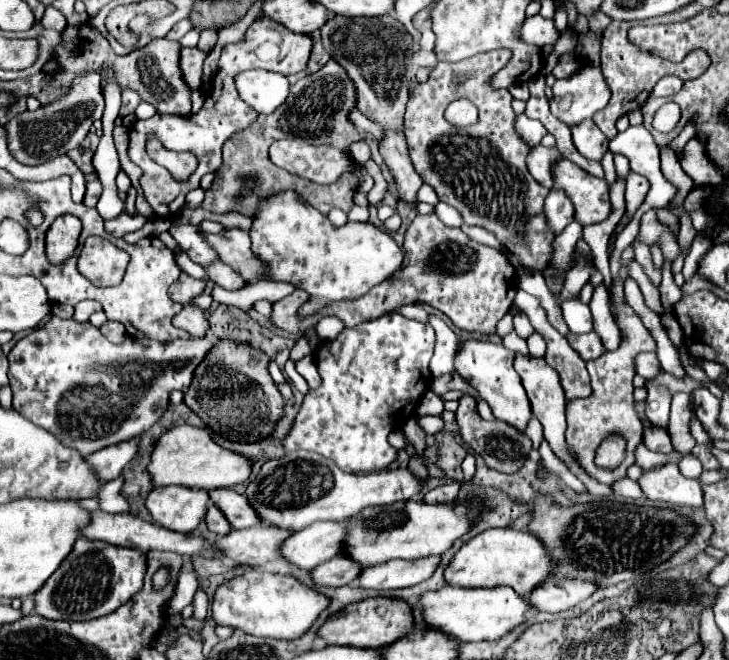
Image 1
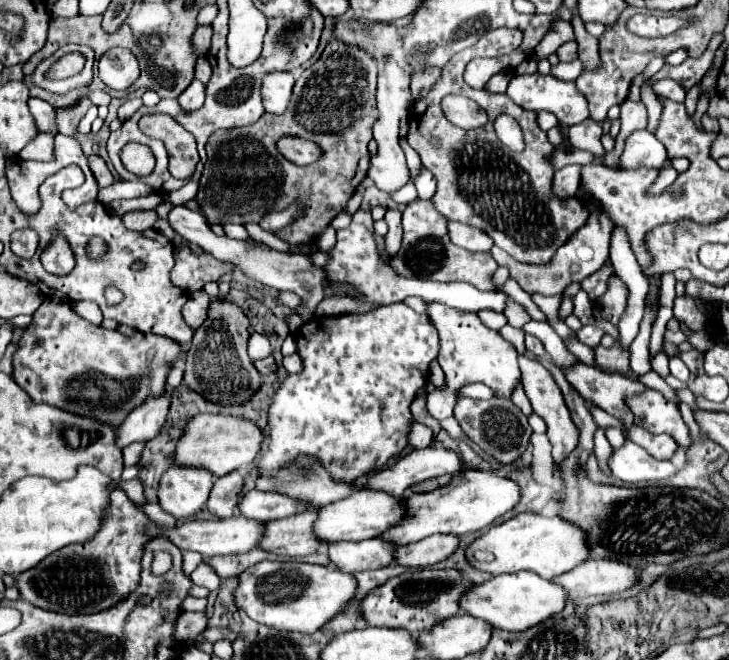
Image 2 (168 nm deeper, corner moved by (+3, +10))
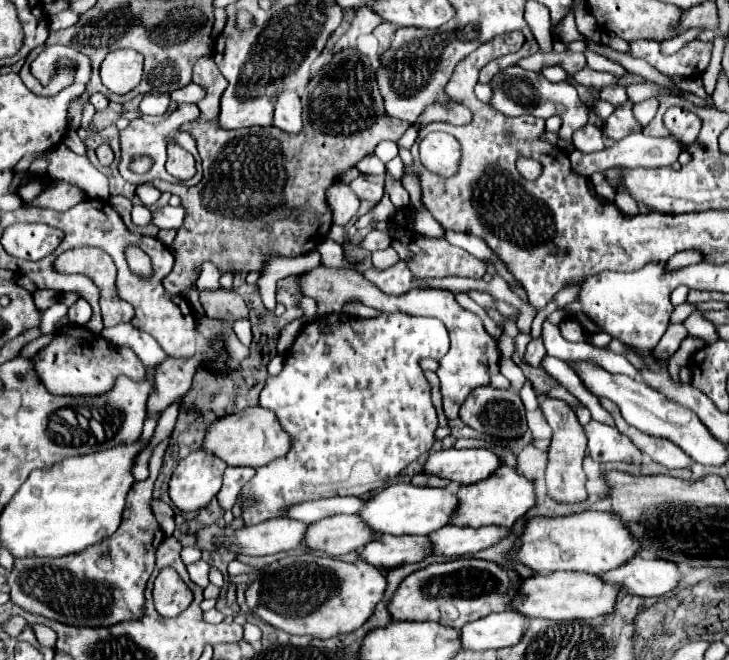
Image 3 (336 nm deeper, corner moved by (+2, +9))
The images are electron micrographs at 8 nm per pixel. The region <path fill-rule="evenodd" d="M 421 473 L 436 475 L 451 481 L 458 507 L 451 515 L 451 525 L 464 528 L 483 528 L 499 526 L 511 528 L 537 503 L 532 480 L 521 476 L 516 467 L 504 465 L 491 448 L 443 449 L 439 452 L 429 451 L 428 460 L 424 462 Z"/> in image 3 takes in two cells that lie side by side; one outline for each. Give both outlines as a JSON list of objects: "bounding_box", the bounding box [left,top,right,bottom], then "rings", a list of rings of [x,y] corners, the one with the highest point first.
[{"bounding_box":[421,448,501,485],"rings":[[[491,448],[443,449],[429,451],[421,473],[447,478],[452,485],[475,484],[488,479],[501,466],[499,456]]]},{"bounding_box":[451,465,537,528],"rings":[[[504,465],[494,471],[492,476],[475,484],[459,485],[454,488],[455,496],[458,497],[458,507],[451,515],[451,525],[464,528],[483,528],[486,526],[499,526],[511,528],[537,503],[532,480],[521,476],[516,467]]]}]

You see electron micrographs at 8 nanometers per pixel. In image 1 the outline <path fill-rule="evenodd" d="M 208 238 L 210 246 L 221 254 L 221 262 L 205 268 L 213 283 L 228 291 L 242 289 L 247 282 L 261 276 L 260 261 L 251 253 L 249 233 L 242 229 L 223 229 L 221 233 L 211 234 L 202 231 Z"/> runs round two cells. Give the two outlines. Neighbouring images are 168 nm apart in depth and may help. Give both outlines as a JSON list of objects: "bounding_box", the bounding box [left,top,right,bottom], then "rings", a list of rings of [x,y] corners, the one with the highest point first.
[{"bounding_box":[202,229,261,282],"rings":[[[223,229],[221,233],[211,234],[202,231],[208,238],[210,246],[221,254],[221,262],[226,263],[242,279],[247,282],[254,281],[261,276],[260,261],[255,260],[251,253],[251,240],[249,233],[242,229]]]},{"bounding_box":[205,262,247,291],"rings":[[[217,262],[211,268],[205,268],[205,270],[213,283],[217,283],[217,285],[224,287],[228,291],[242,289],[247,283],[240,274],[223,262]]]}]

